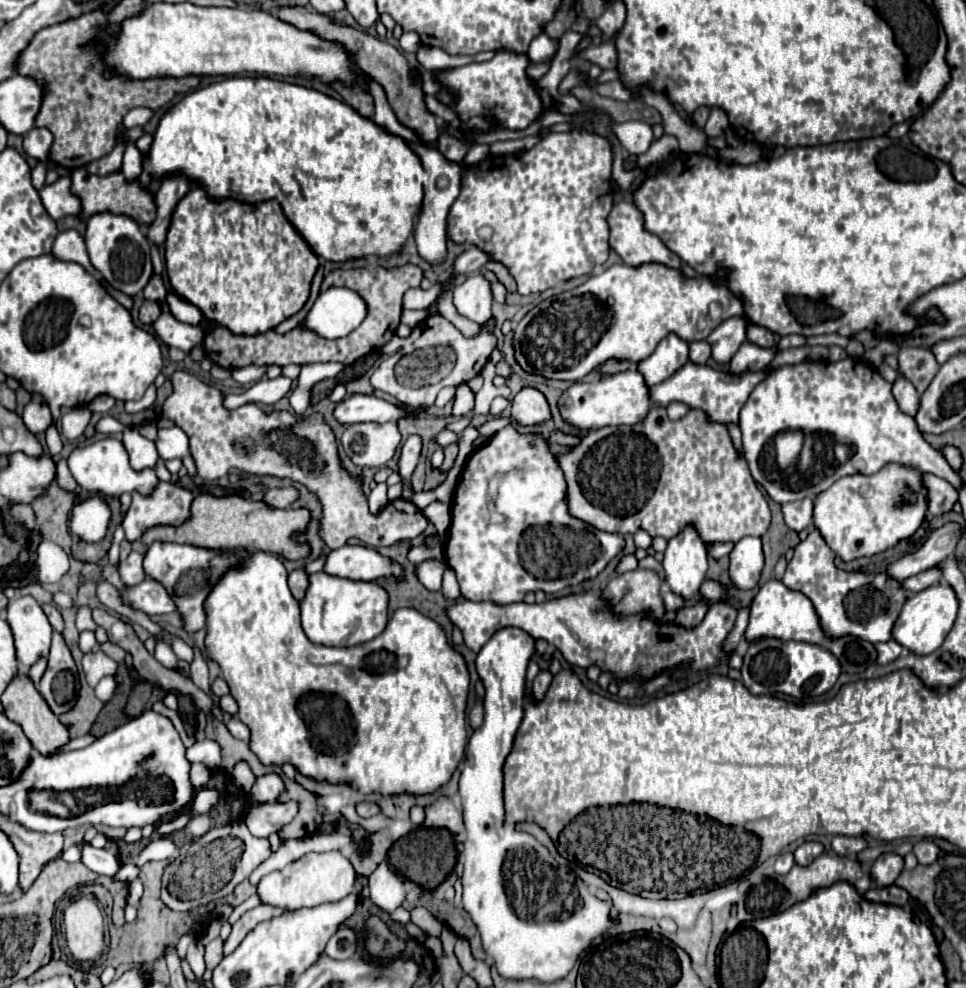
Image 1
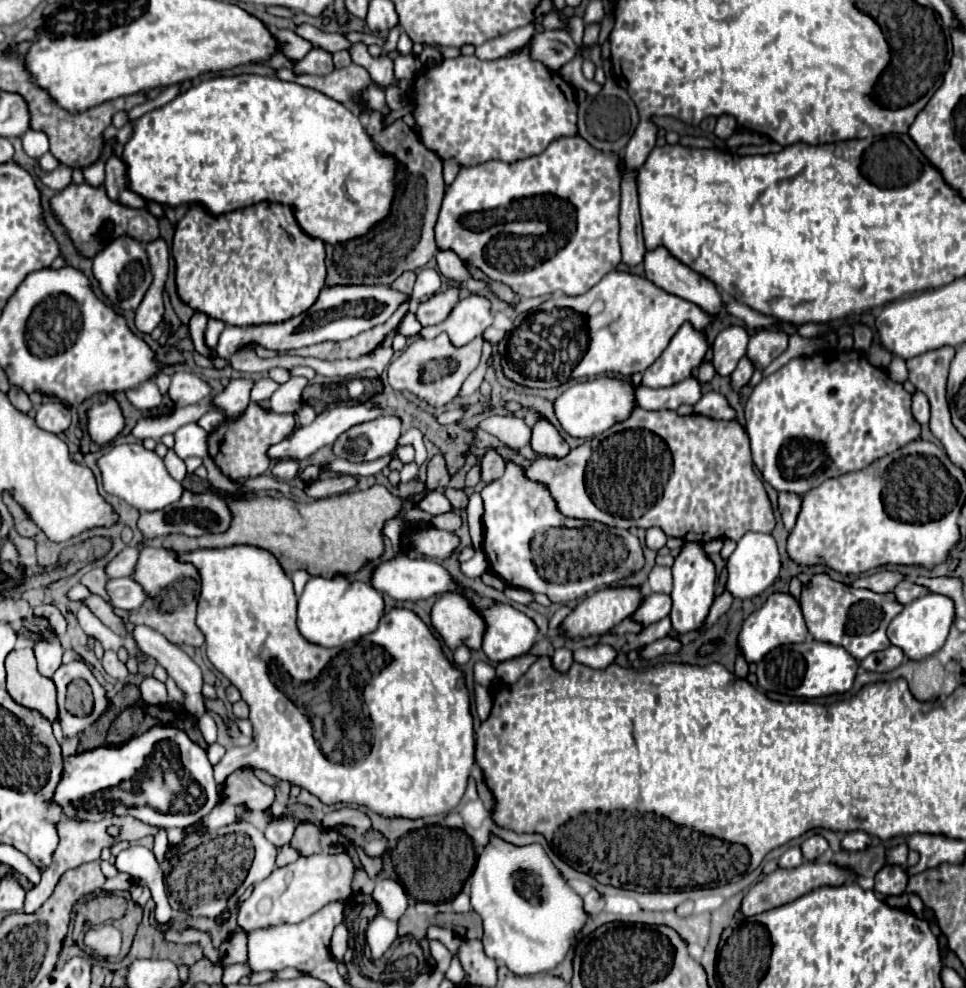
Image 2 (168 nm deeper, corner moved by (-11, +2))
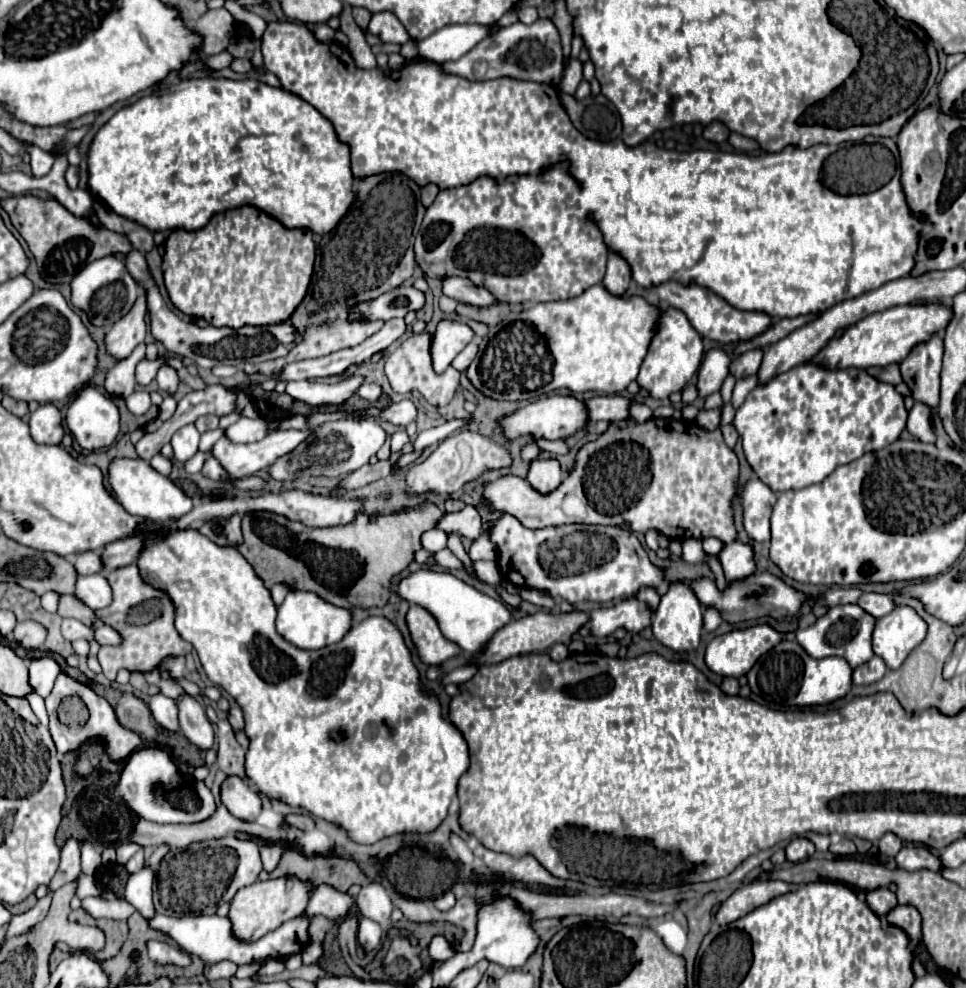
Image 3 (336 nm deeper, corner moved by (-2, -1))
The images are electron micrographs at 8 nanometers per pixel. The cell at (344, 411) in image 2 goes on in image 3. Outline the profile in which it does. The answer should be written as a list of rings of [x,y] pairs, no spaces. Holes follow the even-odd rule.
[[[284,429],[284,431],[272,431],[268,433],[264,439],[256,441],[256,443],[244,443],[244,445],[238,445],[238,443],[232,443],[228,441],[226,437],[220,437],[218,443],[214,445],[212,449],[212,455],[222,463],[222,467],[236,479],[242,479],[242,477],[250,477],[250,475],[256,475],[264,469],[268,469],[270,465],[276,463],[276,459],[292,453],[300,443],[304,443],[308,437],[312,435],[312,429]]]

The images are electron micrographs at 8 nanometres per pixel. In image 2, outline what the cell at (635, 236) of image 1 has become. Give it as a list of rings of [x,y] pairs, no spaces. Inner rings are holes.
[[[655,248],[655,250],[647,252],[643,264],[645,264],[645,276],[647,276],[647,280],[653,282],[653,284],[657,284],[661,290],[697,304],[705,314],[709,314],[713,318],[717,318],[725,310],[725,302],[723,302],[717,286],[711,280],[707,280],[705,276],[701,276],[701,274],[693,272],[691,268],[687,268],[685,264],[681,264],[665,248]]]

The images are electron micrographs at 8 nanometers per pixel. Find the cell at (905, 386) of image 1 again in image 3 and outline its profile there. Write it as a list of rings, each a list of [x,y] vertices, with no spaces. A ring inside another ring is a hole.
[[[914,403],[914,407],[910,409],[906,429],[924,443],[936,441],[936,433],[930,429],[930,411],[922,403]]]

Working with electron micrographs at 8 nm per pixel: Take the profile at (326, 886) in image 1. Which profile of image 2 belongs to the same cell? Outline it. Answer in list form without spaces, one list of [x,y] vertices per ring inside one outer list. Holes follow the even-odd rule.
[[[327,852],[301,856],[295,862],[273,870],[265,880],[261,880],[251,896],[241,904],[237,912],[237,924],[243,930],[257,930],[269,928],[283,922],[301,922],[321,910],[325,904],[335,900],[345,900],[351,894],[351,880],[353,880],[353,860],[347,854],[331,856]]]

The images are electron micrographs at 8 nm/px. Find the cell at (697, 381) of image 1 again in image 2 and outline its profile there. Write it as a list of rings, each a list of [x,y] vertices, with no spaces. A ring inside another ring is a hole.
[[[695,376],[669,388],[637,388],[637,406],[643,410],[677,410],[681,404],[694,406],[701,398],[701,384]]]

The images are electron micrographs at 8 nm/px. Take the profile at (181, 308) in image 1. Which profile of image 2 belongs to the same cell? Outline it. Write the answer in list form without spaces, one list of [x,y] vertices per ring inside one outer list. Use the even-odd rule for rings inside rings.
[[[195,312],[193,318],[191,318],[191,322],[189,322],[189,334],[191,334],[191,340],[193,340],[195,350],[197,350],[201,356],[209,358],[215,368],[223,368],[223,366],[227,366],[227,360],[217,358],[217,356],[213,354],[213,350],[205,344],[205,326],[207,326],[207,320],[209,320],[209,318],[207,318],[203,312]]]

